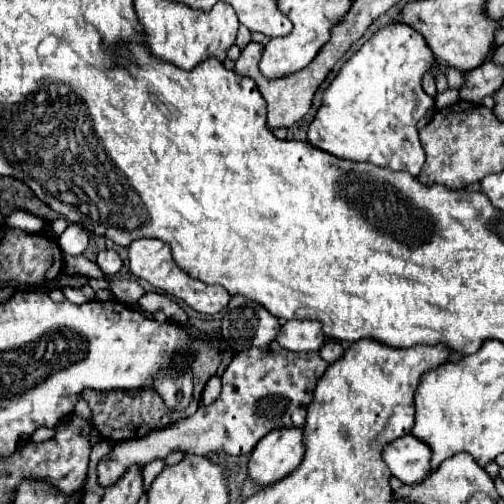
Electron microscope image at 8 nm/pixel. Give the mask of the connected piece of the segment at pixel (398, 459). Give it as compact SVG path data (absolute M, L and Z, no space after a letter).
M411 434L401 436L383 448L385 464L389 466L391 474L397 476L403 484L415 484L427 478L429 458L431 458L429 446L413 438Z

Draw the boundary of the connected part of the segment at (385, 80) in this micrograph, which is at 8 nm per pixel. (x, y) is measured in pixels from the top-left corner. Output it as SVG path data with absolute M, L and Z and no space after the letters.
M389 24L375 32L339 70L323 94L323 104L307 128L307 140L335 158L371 162L417 176L425 162L417 122L435 104L421 88L421 76L433 58L419 32Z

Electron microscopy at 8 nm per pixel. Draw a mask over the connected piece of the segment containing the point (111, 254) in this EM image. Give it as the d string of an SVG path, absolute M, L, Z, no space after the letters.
M103 250L97 254L97 266L103 270L105 276L113 276L121 270L123 260L115 250Z

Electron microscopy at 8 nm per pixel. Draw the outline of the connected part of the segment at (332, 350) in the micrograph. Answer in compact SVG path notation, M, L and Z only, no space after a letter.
M327 340L325 344L323 344L323 348L319 350L319 356L325 360L325 362L335 362L335 360L339 360L341 358L341 354L343 354L343 346L339 344L339 342L333 342L333 340Z

